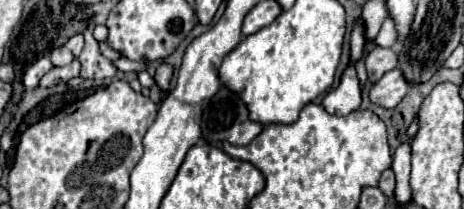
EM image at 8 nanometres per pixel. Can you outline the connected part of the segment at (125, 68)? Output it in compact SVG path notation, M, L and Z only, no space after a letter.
M124 57L114 60L113 64L122 72L134 71L138 73L146 69L145 65L141 62L132 61Z

